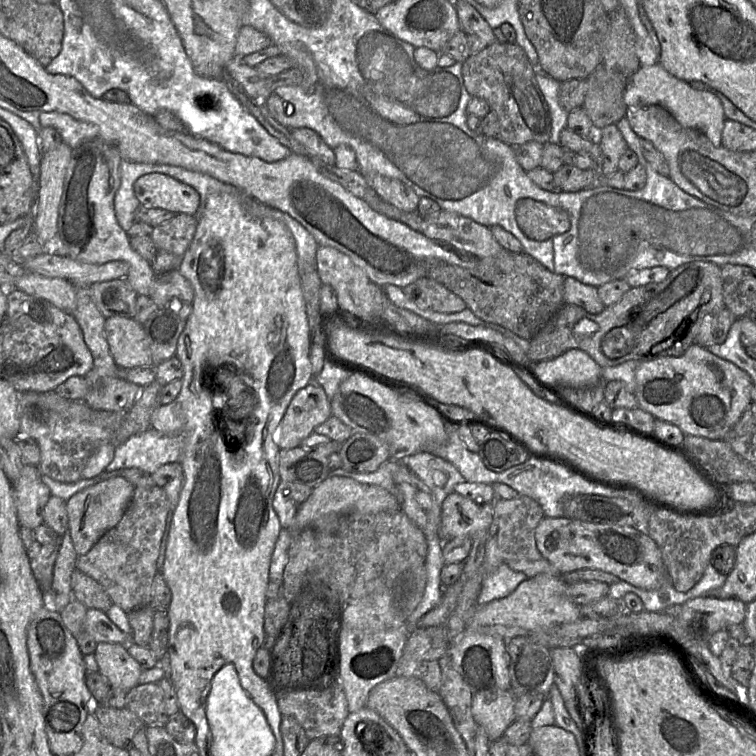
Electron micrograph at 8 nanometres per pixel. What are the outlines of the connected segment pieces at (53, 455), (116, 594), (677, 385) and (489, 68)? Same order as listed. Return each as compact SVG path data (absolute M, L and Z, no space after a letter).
M54 391L18 395L19 435L38 444L41 475L62 483L77 482L82 479L83 469L96 449L113 441L113 431L89 422L92 412L83 402L68 400Z
M157 485L134 487L132 500L119 523L107 531L89 552L78 556L76 568L101 584L112 602L128 613L151 606L153 581L161 572L157 569L157 561L168 513L169 503L163 487Z
M693 343L680 356L660 356L641 361L635 379L633 394L638 407L655 419L678 426L684 435L724 439L752 403L750 376L699 344Z
M496 41L482 51L468 56L462 63L465 87L472 97L484 99L499 120L498 138L510 146L535 141L551 143L552 119L549 105L536 82L526 52L512 42Z

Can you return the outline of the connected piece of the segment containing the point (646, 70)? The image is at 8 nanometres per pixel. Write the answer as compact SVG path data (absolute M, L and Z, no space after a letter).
M660 63L641 66L630 79L623 99L628 107L661 105L682 126L701 131L715 146L721 146L721 135L726 120L721 101L712 93L697 89L689 82L675 77Z

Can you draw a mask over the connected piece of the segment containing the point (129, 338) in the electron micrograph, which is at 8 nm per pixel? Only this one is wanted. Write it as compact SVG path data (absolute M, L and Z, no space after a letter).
M106 318L104 332L110 353L120 369L153 366L144 326L134 318Z

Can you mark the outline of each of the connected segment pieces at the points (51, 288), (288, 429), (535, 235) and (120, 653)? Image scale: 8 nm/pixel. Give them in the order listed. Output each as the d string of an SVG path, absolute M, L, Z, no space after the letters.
M26 271L17 279L15 287L70 314L76 308L76 287L61 278L50 278Z
M314 379L292 398L274 433L274 441L280 449L297 447L331 415L330 400Z
M529 197L517 200L516 220L524 234L535 241L552 239L571 228L571 220L566 210Z
M99 642L94 652L99 672L107 679L111 687L129 692L137 686L142 672L140 663L128 651L126 645Z

